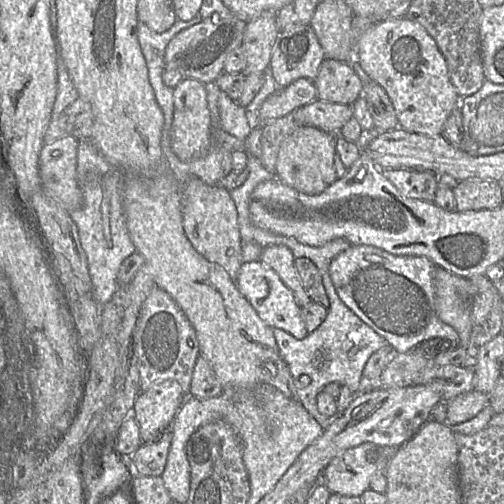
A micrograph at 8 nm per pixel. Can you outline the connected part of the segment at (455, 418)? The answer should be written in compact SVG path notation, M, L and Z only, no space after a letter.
M473 389L448 400L446 402L447 424L454 425L473 418L489 402L489 395Z

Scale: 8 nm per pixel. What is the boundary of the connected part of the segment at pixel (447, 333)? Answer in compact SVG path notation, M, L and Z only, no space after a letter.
M351 245L332 260L329 273L336 292L344 304L381 335L394 352L403 353L432 338L445 340L452 346L460 344L456 330L441 321L435 311L435 267L431 260L422 256L398 256L374 246Z

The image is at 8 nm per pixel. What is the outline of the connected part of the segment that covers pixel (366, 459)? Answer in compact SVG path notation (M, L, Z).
M366 442L359 446L349 448L343 453L339 454L331 460L323 471L321 482L323 482L331 493L340 494L349 497L360 497L363 492L369 489L370 480L375 473L380 471L380 447L386 446L376 446L373 443Z

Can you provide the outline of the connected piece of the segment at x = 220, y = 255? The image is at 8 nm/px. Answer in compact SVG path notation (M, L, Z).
M191 177L182 189L183 229L195 250L210 262L222 266L235 280L243 264L238 213L229 191Z

